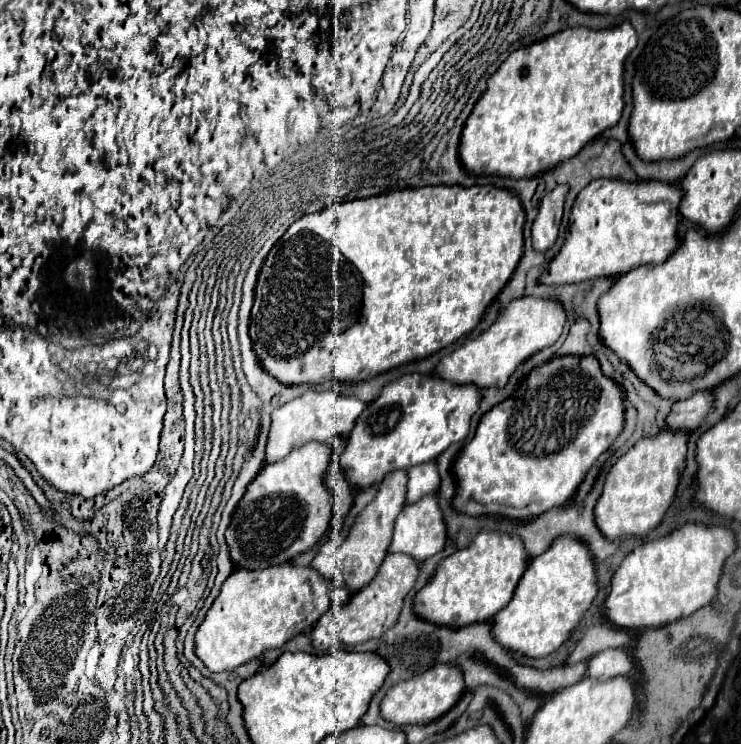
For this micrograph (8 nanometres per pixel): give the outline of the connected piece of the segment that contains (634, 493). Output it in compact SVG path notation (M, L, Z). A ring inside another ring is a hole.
M668 430L654 438L642 438L610 468L602 496L594 508L596 524L608 540L622 536L644 536L662 522L686 468L686 452L688 432Z

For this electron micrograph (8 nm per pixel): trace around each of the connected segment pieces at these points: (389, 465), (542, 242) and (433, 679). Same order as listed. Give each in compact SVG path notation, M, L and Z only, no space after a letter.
M404 374L396 382L390 382L378 400L366 406L364 414L356 420L356 426L352 430L352 436L346 444L346 448L340 454L340 470L344 478L354 488L368 488L374 484L380 484L386 474L392 470L408 470L416 464L436 460L450 444L462 442L468 436L470 430L470 418L478 410L480 404L480 390L474 384L458 386L452 384L440 376L430 374Z
M560 184L552 192L548 192L542 198L538 216L532 226L532 244L538 252L546 252L558 238L560 222L562 222L562 210L564 210L564 200L568 194L570 186Z
M436 664L428 672L398 682L394 688L390 688L380 704L380 712L388 722L394 724L428 724L452 710L452 706L460 700L464 690L464 674L458 664Z

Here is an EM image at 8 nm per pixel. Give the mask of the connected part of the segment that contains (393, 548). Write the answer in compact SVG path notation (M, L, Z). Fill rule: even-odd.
M426 494L416 504L404 506L404 510L396 518L394 526L394 538L390 544L390 552L404 552L416 558L418 562L424 562L426 558L442 552L446 544L446 522L442 518L442 510L438 506L438 494Z

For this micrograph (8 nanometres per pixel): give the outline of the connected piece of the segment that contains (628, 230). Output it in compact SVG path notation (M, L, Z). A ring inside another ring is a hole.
M616 178L590 182L572 206L568 236L540 282L576 284L602 276L622 276L642 264L664 262L678 246L680 200L678 184L658 180L620 182Z

